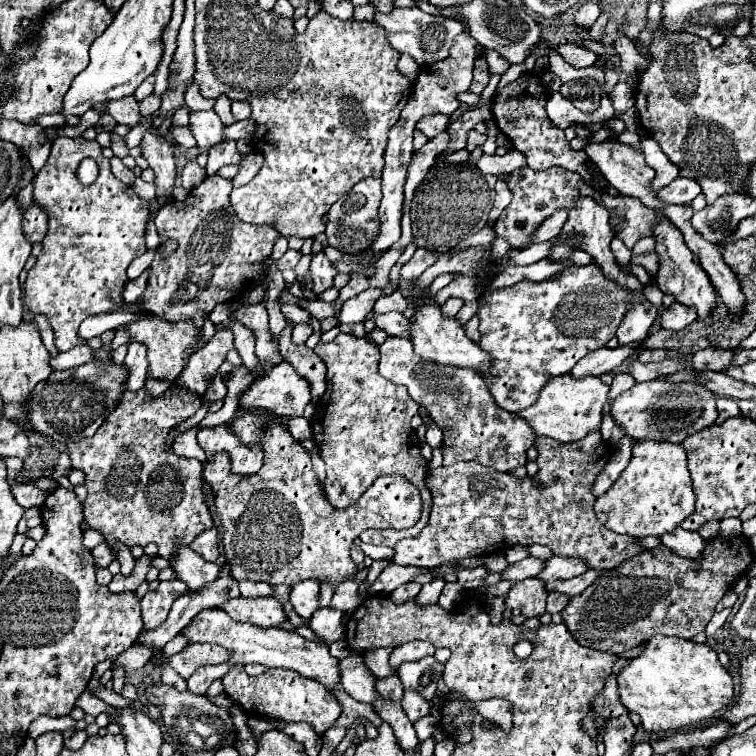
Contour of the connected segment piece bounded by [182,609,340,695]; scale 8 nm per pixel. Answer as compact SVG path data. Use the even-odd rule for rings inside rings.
M208 609L208 611L202 611L200 615L196 615L196 619L192 619L192 623L186 629L182 629L182 635L188 637L192 643L216 643L216 645L228 647L232 651L232 659L228 663L222 663L220 667L202 667L202 669L196 670L194 682L187 682L187 686L189 691L197 695L204 695L208 691L210 683L214 679L222 679L230 669L236 667L236 663L242 663L242 665L260 663L266 669L292 669L304 677L324 683L328 687L328 691L332 691L332 687L336 683L340 683L338 659L334 659L328 653L328 645L306 641L298 633L288 633L288 631L280 631L280 629L260 629L250 623L236 623L224 611Z

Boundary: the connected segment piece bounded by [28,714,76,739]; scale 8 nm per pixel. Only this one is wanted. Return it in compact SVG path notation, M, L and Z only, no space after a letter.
M69 714L57 718L42 715L31 723L28 729L28 736L36 739L46 732L63 732L68 729L73 729L75 725L76 721L73 720Z

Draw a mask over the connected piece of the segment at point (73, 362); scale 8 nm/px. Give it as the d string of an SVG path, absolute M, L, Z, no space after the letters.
M72 347L70 351L60 351L56 355L50 355L48 359L48 365L54 369L54 371L64 371L64 369L72 369L72 367L78 367L78 365L84 365L88 361L92 361L92 355L90 355L90 347Z

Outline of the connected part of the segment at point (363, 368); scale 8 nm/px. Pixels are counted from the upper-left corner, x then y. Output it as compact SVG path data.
M340 333L330 343L318 343L314 353L326 363L326 393L316 403L312 415L314 443L326 463L324 493L332 507L350 507L380 475L398 473L414 483L422 495L422 517L414 527L404 530L367 529L364 543L394 547L404 537L416 537L428 523L432 497L424 485L430 463L420 455L420 443L410 427L410 419L418 413L420 405L404 391L404 387L386 381L378 373L380 353L368 339Z

